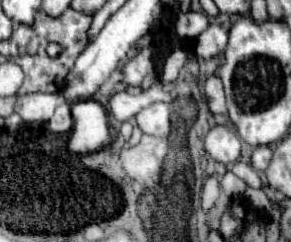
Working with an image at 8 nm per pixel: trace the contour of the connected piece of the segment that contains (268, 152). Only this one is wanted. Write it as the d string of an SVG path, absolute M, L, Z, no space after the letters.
M256 147L254 153L252 153L252 167L258 173L264 173L270 165L270 159L272 159L272 149L270 147Z

